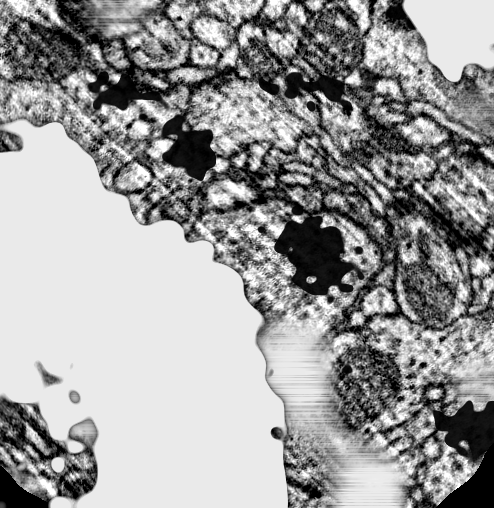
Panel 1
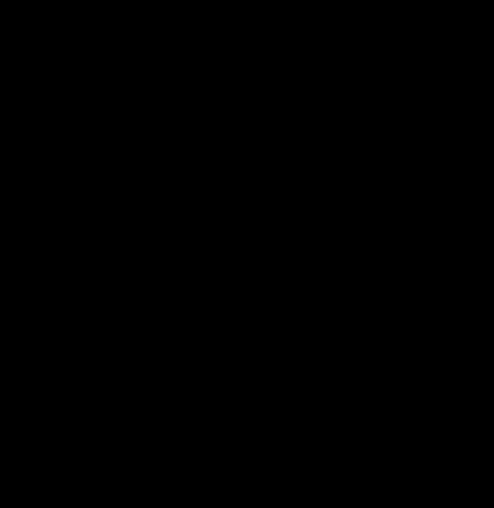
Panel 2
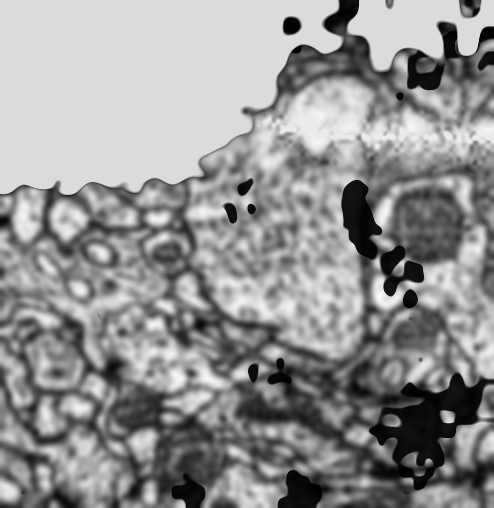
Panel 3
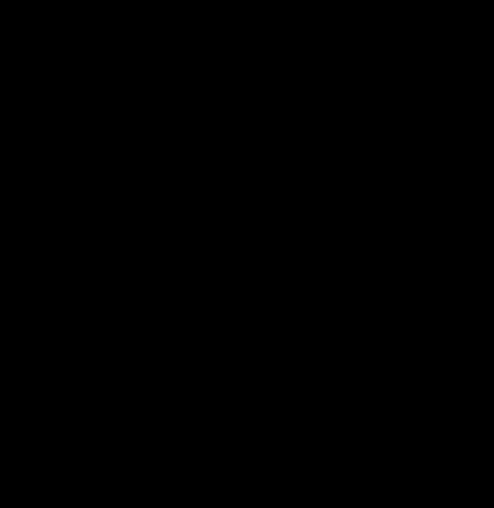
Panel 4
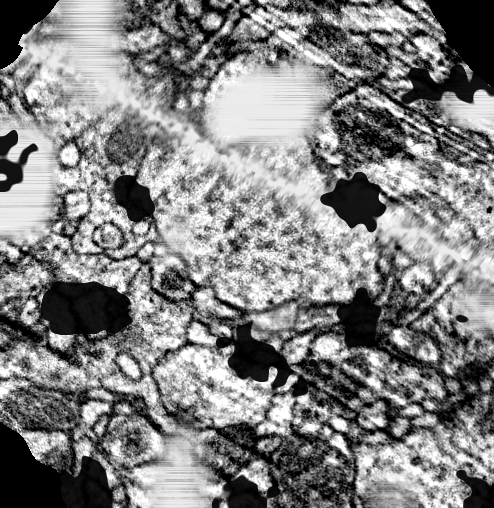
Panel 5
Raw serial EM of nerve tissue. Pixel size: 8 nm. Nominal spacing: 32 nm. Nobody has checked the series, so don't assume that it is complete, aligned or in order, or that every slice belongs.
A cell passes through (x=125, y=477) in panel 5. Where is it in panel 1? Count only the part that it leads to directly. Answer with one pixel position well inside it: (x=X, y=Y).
(x=211, y=31)

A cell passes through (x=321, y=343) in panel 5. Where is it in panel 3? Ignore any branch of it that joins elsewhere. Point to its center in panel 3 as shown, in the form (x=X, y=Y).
(x=260, y=411)

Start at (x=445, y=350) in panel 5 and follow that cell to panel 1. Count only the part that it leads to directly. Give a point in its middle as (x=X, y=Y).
(x=461, y=194)

